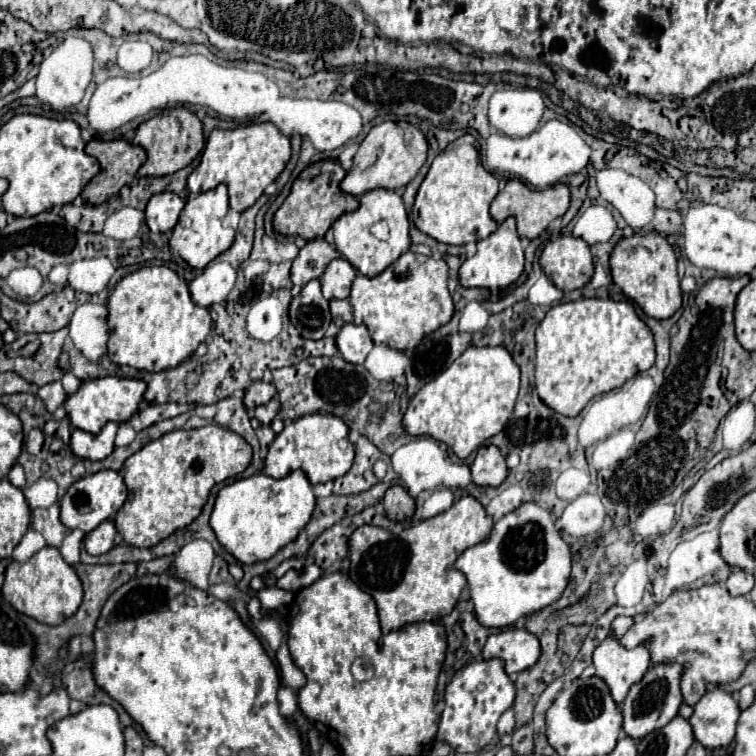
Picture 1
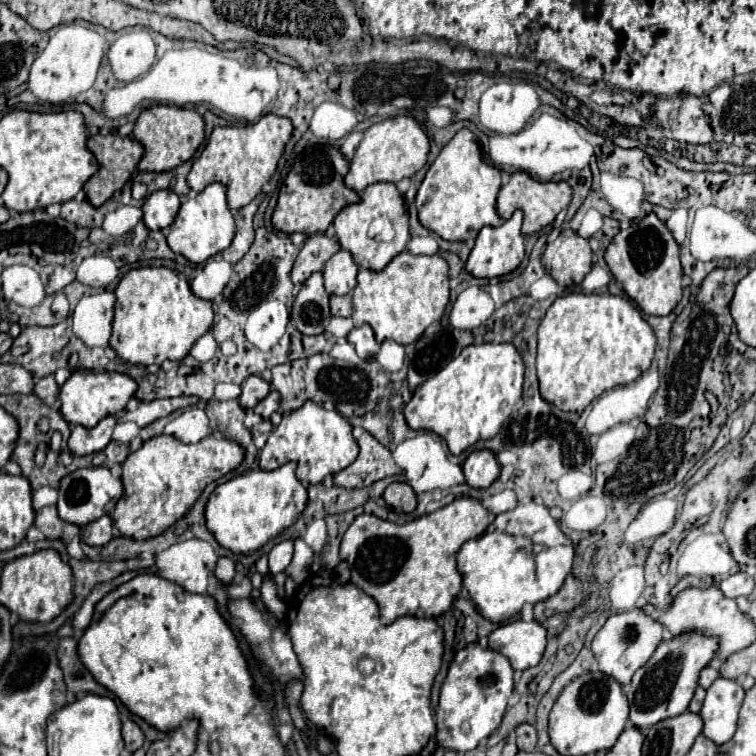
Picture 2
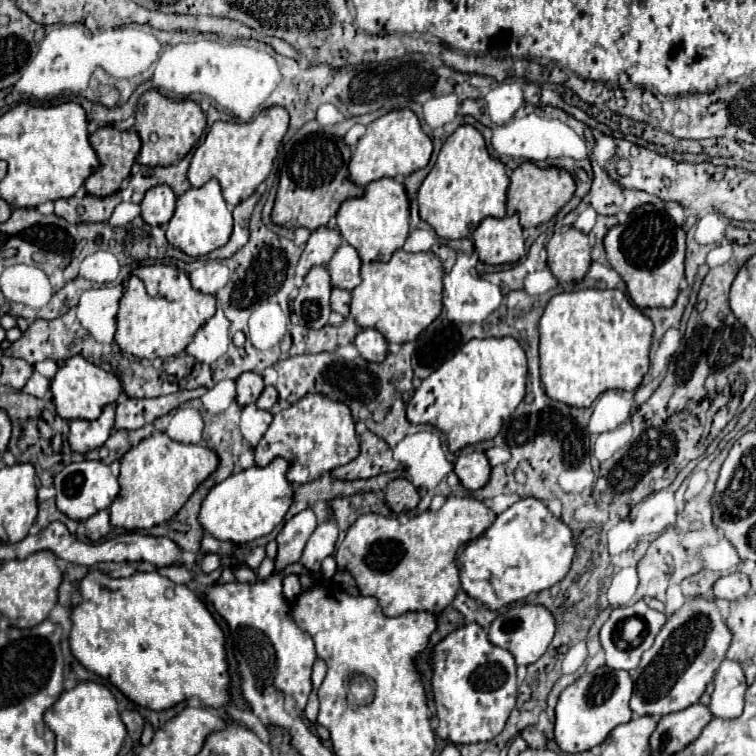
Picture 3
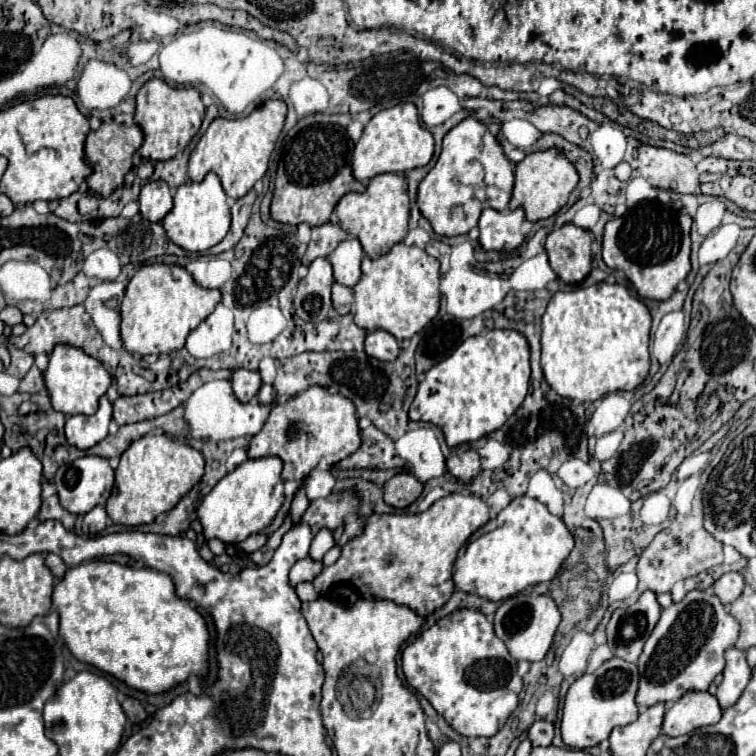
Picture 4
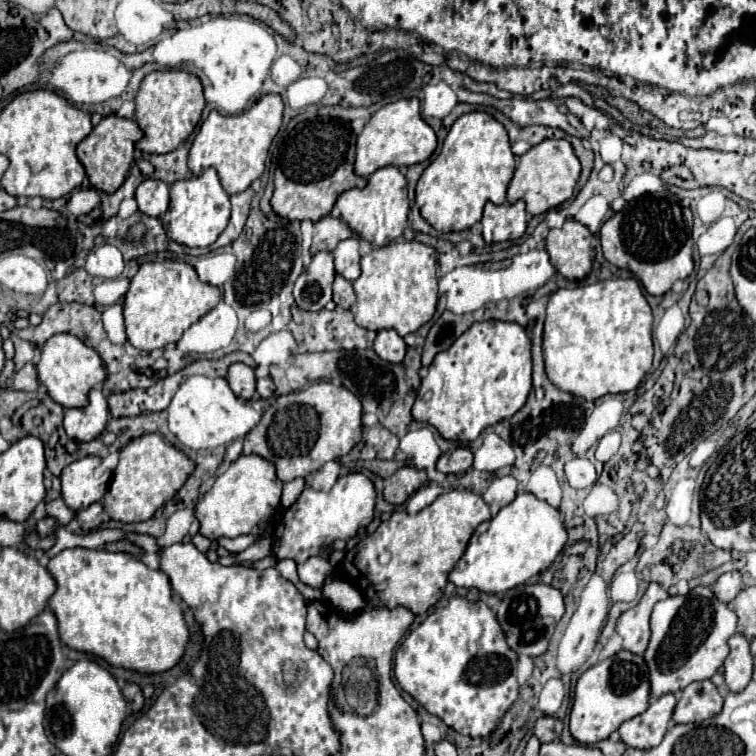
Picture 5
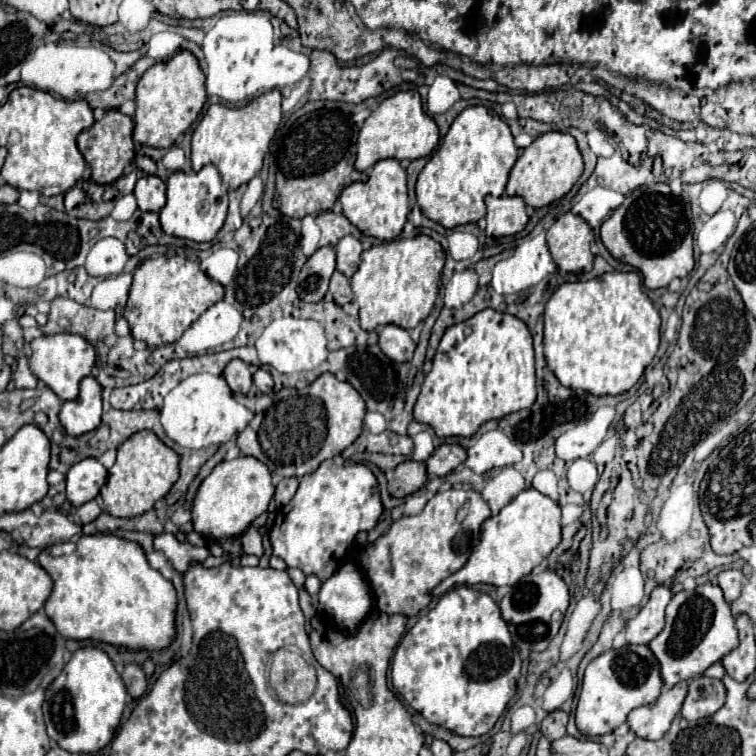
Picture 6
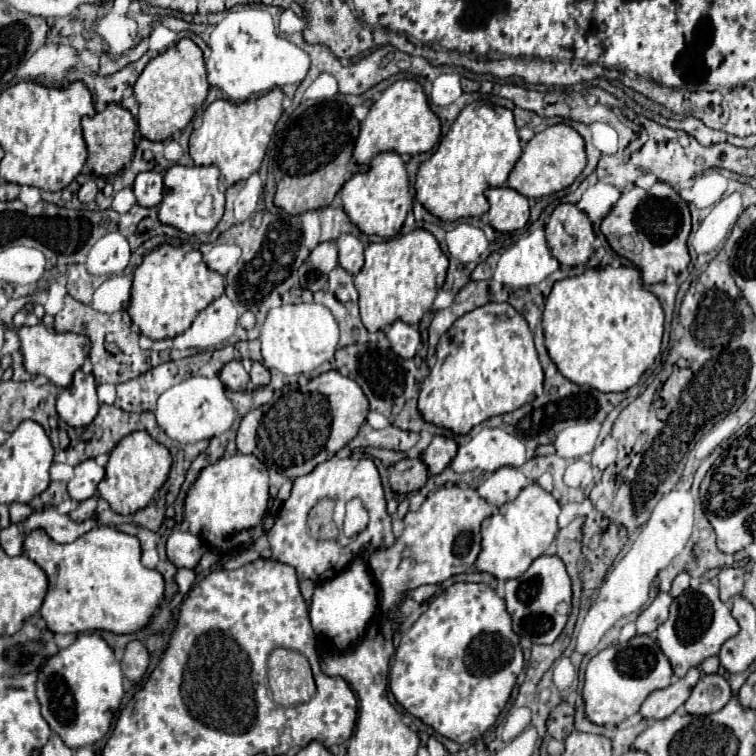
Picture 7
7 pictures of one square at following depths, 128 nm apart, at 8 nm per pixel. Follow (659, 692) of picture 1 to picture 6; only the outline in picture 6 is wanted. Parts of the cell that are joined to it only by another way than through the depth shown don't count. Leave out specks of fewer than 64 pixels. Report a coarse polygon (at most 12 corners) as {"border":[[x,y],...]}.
{"border":[[710,582],[674,594],[650,642],[666,688],[736,646]]}

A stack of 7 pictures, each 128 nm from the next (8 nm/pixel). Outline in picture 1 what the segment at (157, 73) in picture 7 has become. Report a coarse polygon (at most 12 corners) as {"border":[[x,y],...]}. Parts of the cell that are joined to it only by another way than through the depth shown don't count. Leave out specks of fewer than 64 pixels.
{"border":[[182,106],[136,128],[148,160],[140,176],[166,176],[204,148],[202,122]]}

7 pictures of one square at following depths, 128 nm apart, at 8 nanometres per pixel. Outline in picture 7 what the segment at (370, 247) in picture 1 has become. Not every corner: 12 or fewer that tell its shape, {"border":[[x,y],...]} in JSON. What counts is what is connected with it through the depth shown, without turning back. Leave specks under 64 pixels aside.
{"border":[[376,154],[342,186],[364,234],[396,236],[412,208],[404,160]]}

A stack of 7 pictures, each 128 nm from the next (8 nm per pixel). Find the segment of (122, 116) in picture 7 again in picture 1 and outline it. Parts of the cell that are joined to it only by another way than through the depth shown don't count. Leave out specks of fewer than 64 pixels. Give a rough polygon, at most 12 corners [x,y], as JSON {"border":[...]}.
{"border":[[92,138],[86,152],[100,162],[82,190],[104,204],[134,180],[146,160],[142,146]]}

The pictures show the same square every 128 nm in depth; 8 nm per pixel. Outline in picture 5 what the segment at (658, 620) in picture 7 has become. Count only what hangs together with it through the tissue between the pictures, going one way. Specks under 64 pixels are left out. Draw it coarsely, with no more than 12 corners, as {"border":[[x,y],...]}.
{"border":[[652,582],[642,600],[618,618],[624,650],[644,654],[650,614],[668,592]]}

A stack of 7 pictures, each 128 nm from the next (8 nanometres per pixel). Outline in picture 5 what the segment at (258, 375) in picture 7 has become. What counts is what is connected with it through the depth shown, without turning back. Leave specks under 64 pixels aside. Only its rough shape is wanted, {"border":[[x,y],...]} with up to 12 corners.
{"border":[[268,376],[258,378],[256,390],[262,398],[274,394],[274,382]]}

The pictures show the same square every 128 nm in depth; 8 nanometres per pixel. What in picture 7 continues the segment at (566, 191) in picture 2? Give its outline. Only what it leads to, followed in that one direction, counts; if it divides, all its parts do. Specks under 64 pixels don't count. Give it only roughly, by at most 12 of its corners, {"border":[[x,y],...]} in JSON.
{"border":[[568,124],[534,134],[508,176],[526,198],[568,188],[586,166]]}

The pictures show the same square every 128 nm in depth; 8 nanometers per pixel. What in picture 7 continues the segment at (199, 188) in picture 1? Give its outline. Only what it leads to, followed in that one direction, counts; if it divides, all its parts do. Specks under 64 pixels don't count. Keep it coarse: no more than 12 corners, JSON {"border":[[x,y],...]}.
{"border":[[282,90],[212,102],[190,134],[194,164],[232,186],[258,172]]}

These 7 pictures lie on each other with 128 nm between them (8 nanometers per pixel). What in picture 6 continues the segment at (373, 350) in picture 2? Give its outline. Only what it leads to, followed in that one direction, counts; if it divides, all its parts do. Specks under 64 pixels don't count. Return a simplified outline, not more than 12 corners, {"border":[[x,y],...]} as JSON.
{"border":[[388,324],[378,328],[382,352],[410,362],[416,344],[410,332]]}

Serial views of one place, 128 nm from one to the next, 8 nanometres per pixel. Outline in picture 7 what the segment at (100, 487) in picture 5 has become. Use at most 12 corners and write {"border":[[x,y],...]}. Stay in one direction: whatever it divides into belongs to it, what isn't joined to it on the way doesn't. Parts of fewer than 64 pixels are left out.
{"border":[[94,460],[74,468],[68,482],[70,498],[82,502],[94,496],[104,468]]}

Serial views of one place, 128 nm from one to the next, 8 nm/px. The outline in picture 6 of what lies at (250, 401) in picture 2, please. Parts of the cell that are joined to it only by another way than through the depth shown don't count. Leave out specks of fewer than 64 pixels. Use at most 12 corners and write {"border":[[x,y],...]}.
{"border":[[232,360],[222,376],[234,394],[248,394],[252,372],[242,360]]}

